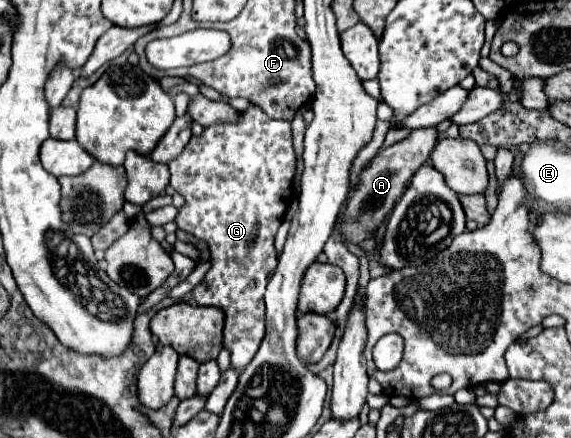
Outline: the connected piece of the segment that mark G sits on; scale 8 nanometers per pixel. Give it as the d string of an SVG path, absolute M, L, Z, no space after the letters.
M255 104L241 112L237 124L209 126L201 136L193 136L183 152L169 164L171 186L185 198L185 206L175 218L177 228L205 240L211 250L213 266L205 280L193 288L193 298L199 306L219 306L225 312L223 344L231 350L231 366L237 370L243 370L243 366L251 362L263 340L263 294L267 290L267 278L271 278L271 270L275 270L275 262L279 262L273 238L293 194L295 164L297 156L293 150L291 122L267 118Z

